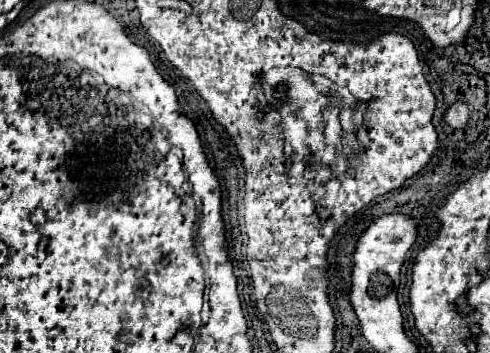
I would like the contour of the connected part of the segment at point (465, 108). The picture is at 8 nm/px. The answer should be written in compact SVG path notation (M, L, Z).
M456 102L447 108L447 112L445 112L443 120L445 120L445 122L451 126L451 128L455 128L455 130L461 130L461 128L465 128L465 126L467 126L470 114L471 110L468 104Z

